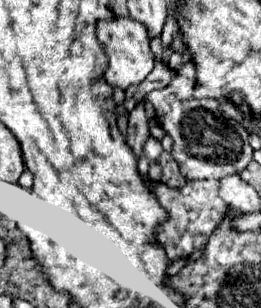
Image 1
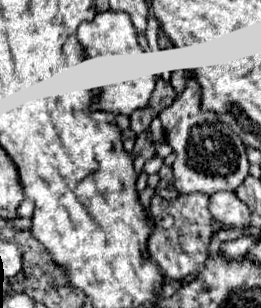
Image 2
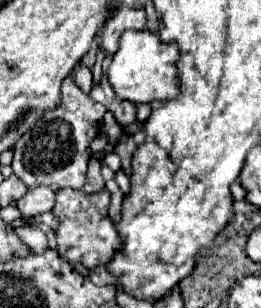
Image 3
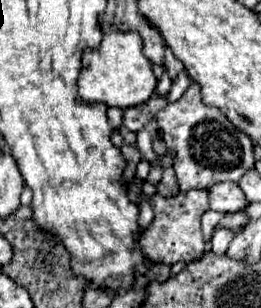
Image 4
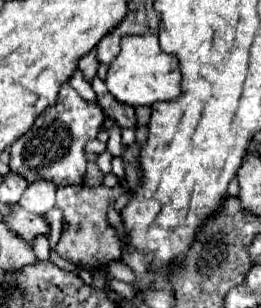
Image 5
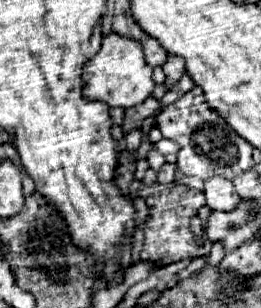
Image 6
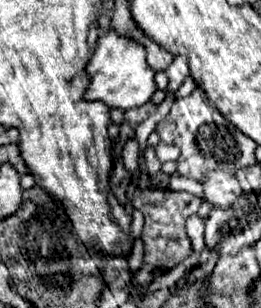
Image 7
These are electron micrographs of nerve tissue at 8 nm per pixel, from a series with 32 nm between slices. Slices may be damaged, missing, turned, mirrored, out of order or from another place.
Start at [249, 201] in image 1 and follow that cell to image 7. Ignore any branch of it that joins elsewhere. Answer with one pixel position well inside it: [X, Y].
[223, 189]

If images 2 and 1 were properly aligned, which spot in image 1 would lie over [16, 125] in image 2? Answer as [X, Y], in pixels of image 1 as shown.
[18, 108]

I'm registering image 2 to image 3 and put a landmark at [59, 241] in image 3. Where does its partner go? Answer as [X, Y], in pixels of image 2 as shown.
[205, 252]

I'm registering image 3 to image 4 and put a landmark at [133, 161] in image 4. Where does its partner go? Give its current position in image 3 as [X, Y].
[124, 157]

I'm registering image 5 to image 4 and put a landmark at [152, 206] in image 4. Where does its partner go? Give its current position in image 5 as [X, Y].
[108, 202]

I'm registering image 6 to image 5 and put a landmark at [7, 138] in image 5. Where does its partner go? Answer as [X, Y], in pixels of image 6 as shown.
[253, 138]

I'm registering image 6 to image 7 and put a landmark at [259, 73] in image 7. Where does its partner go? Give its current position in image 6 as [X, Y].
[260, 75]

